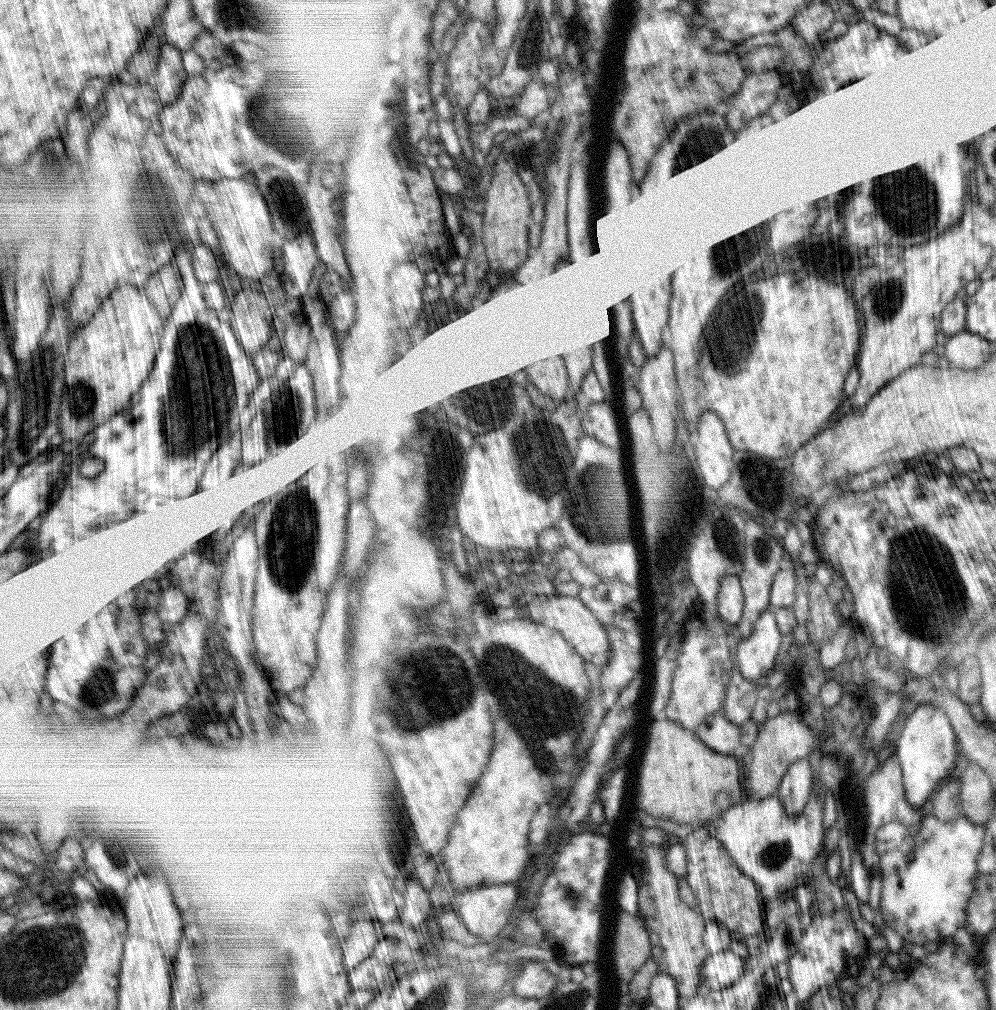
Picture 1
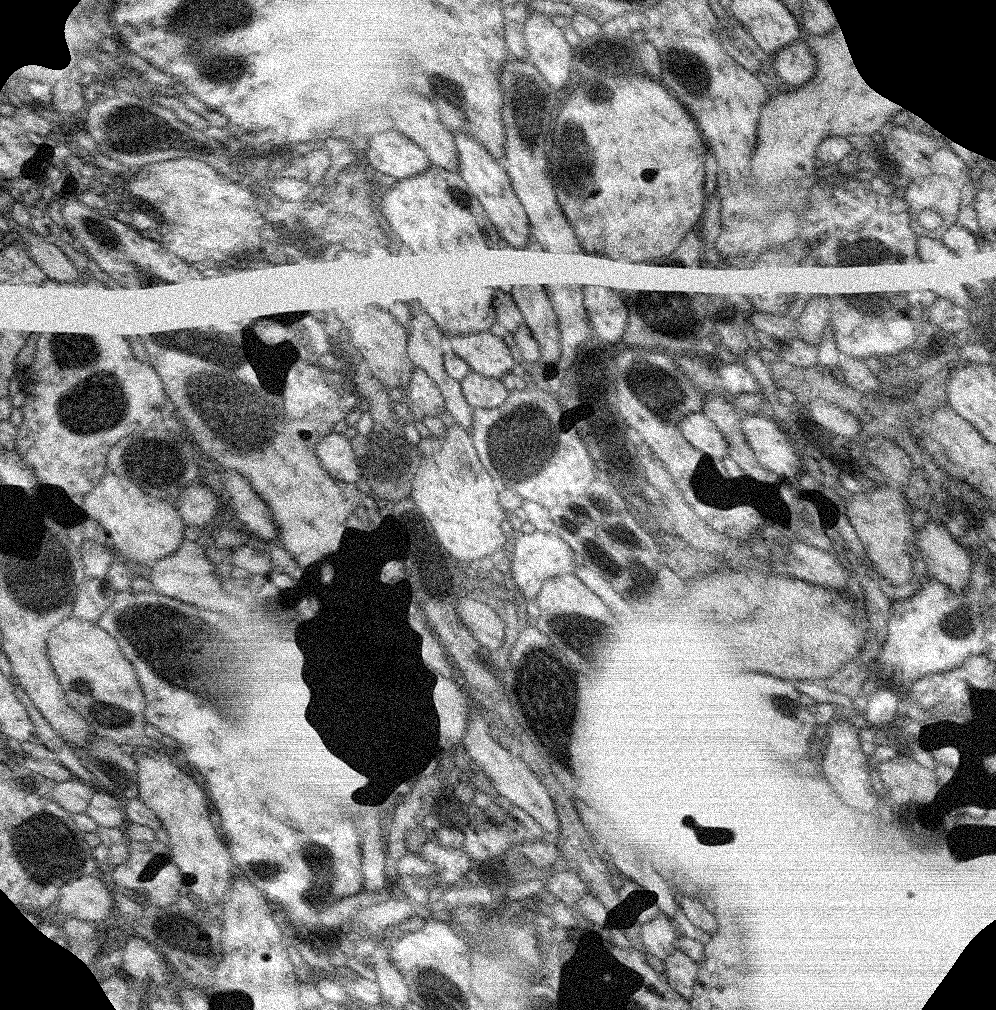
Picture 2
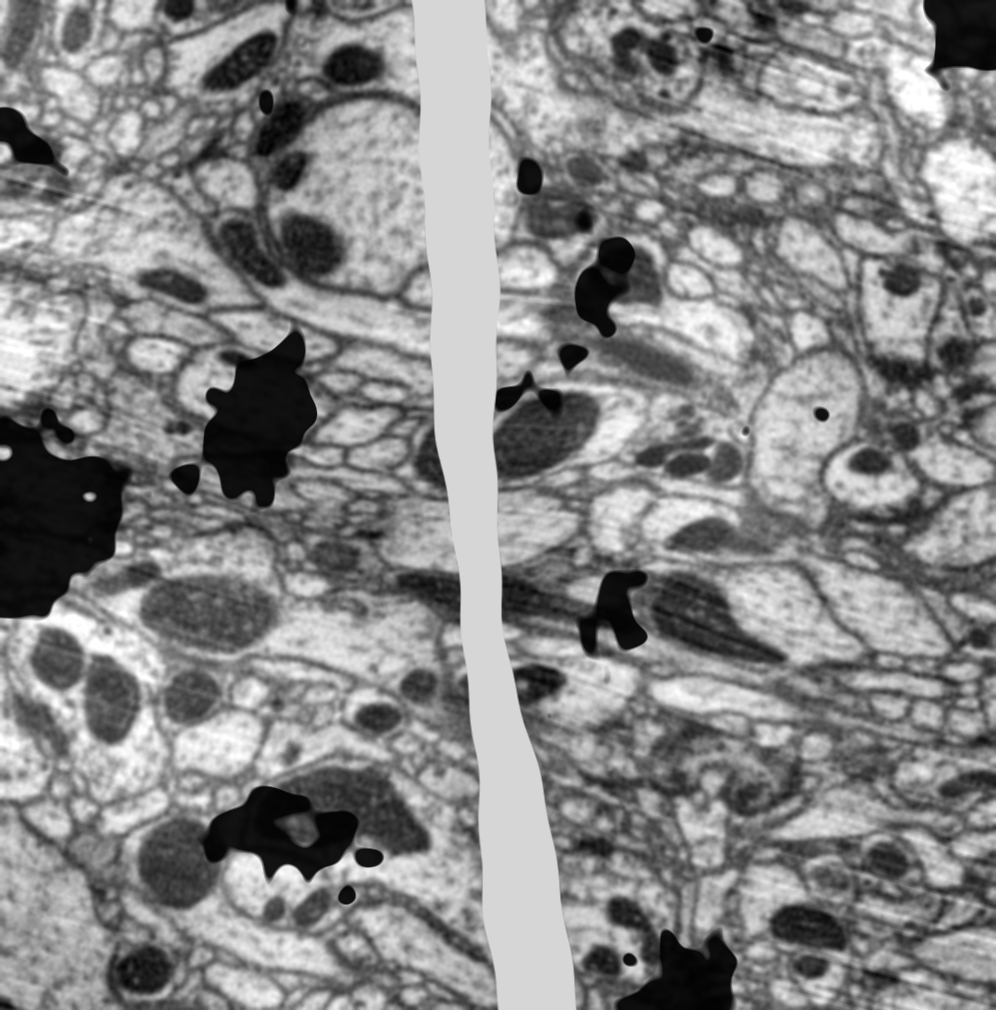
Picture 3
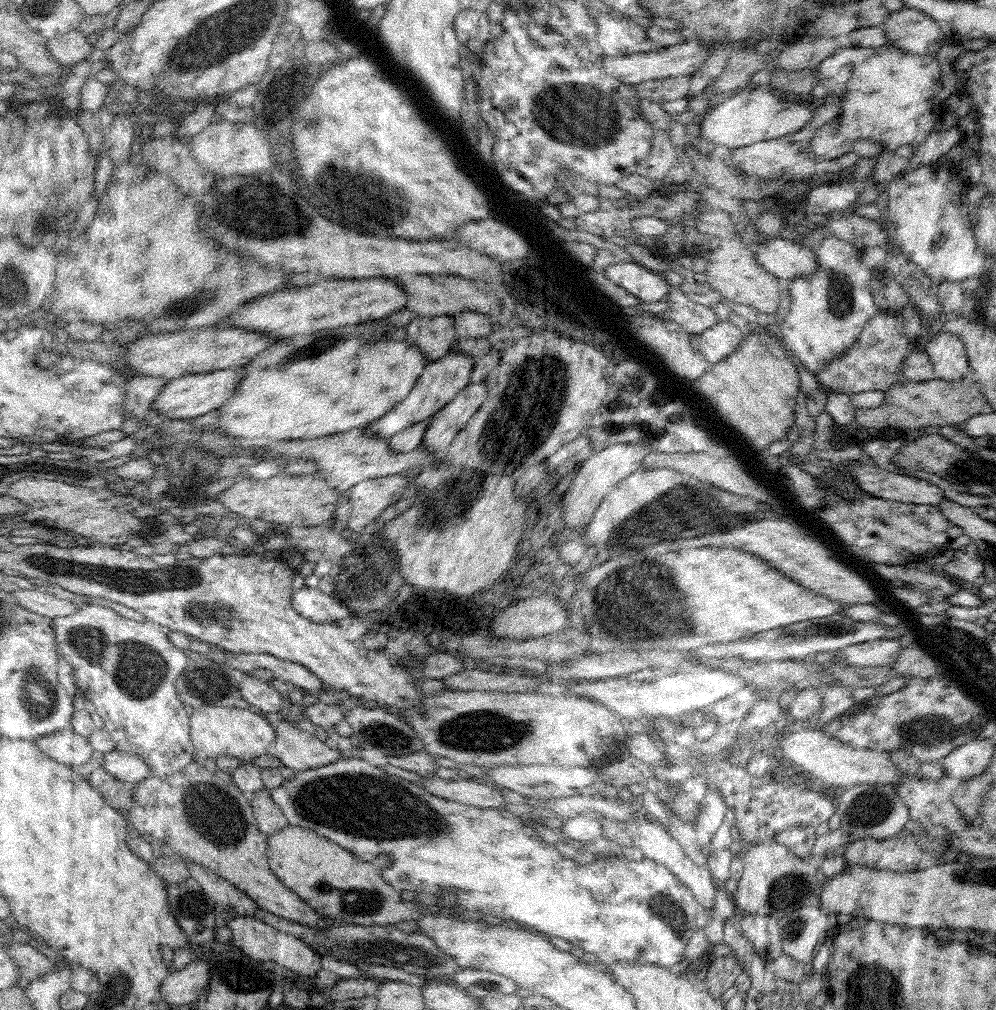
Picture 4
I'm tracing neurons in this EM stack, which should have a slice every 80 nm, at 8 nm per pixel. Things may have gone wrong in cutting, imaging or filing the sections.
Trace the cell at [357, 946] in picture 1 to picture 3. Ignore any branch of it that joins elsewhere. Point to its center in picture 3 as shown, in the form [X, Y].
[927, 714]

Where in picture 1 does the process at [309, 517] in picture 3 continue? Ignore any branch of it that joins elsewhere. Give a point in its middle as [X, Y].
[546, 370]

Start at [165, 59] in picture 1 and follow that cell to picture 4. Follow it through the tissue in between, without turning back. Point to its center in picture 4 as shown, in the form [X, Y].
[125, 767]

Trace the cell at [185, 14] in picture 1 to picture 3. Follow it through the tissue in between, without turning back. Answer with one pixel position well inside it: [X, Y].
[54, 821]

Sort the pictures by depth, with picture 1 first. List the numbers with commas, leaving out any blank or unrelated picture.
1, 4, 2, 3

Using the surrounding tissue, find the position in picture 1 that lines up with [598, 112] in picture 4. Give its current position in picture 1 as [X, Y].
[937, 609]

